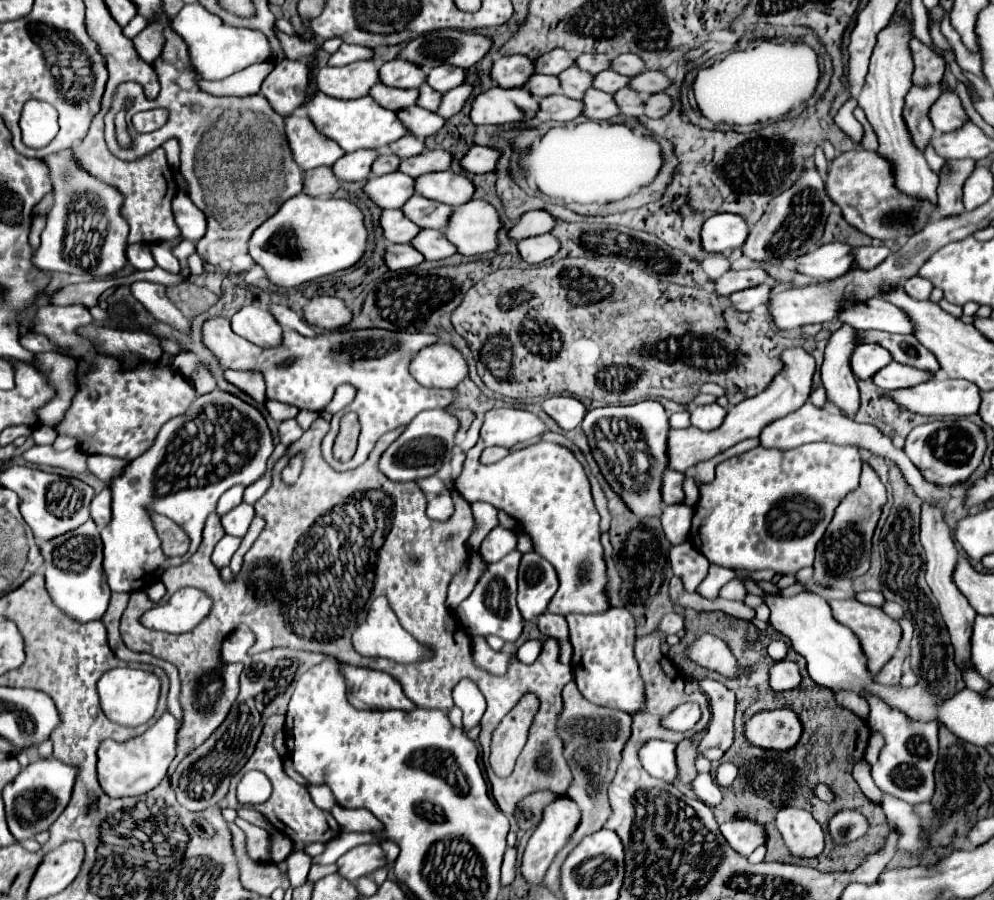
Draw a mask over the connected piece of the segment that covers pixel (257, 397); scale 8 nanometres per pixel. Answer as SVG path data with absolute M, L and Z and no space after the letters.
M228 369L224 372L226 381L248 393L254 401L264 403L266 391L264 391L264 377L260 371L236 371Z

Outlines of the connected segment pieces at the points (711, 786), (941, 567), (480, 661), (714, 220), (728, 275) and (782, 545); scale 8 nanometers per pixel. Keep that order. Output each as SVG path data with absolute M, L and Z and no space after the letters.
M702 773L698 775L694 781L692 781L692 791L698 793L698 797L714 797L714 795L722 795L720 787L714 783L714 779L708 775L708 773Z
M922 505L922 517L920 517L920 541L922 547L926 551L926 581L932 589L932 593L936 595L938 603L940 603L940 613L948 625L950 637L952 637L952 645L956 649L956 663L958 667L962 667L964 663L970 663L970 635L972 635L972 623L976 617L976 611L970 607L970 603L966 601L966 597L960 593L960 589L954 583L954 569L958 563L958 549L956 543L952 539L952 533L948 529L948 525L944 523L944 513L940 513L940 509L928 509L928 505Z
M474 637L474 639L480 639L476 643L472 641L472 659L474 659L474 665L484 669L484 671L488 671L488 673L492 673L492 675L504 675L506 669L508 669L511 654L490 649L484 637Z
M720 213L704 221L700 229L700 245L708 253L724 253L742 247L748 237L748 225L734 213Z
M750 267L750 269L728 269L722 277L714 279L714 291L720 297L728 297L730 293L742 291L746 287L754 287L760 283L770 283L770 277L760 269L760 267Z
M808 443L792 451L754 447L742 455L722 461L716 479L700 487L700 501L692 519L690 541L714 565L728 569L772 569L778 575L792 575L814 563L816 545L830 525L836 507L858 487L862 459L858 449L828 443Z

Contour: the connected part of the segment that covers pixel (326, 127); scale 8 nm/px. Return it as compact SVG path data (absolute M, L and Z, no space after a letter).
M314 91L314 95L306 101L306 109L308 109L308 117L314 123L314 127L324 137L338 143L344 153L352 153L358 149L384 149L392 141L406 135L406 129L400 125L396 111L382 109L370 97L340 101L340 99L332 99L320 91Z

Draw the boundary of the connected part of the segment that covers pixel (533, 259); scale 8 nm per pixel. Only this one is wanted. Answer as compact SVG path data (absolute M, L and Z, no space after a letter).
M550 233L516 241L516 247L518 247L520 257L522 257L526 263L542 263L542 261L554 257L556 251L560 249L558 239L552 237Z

